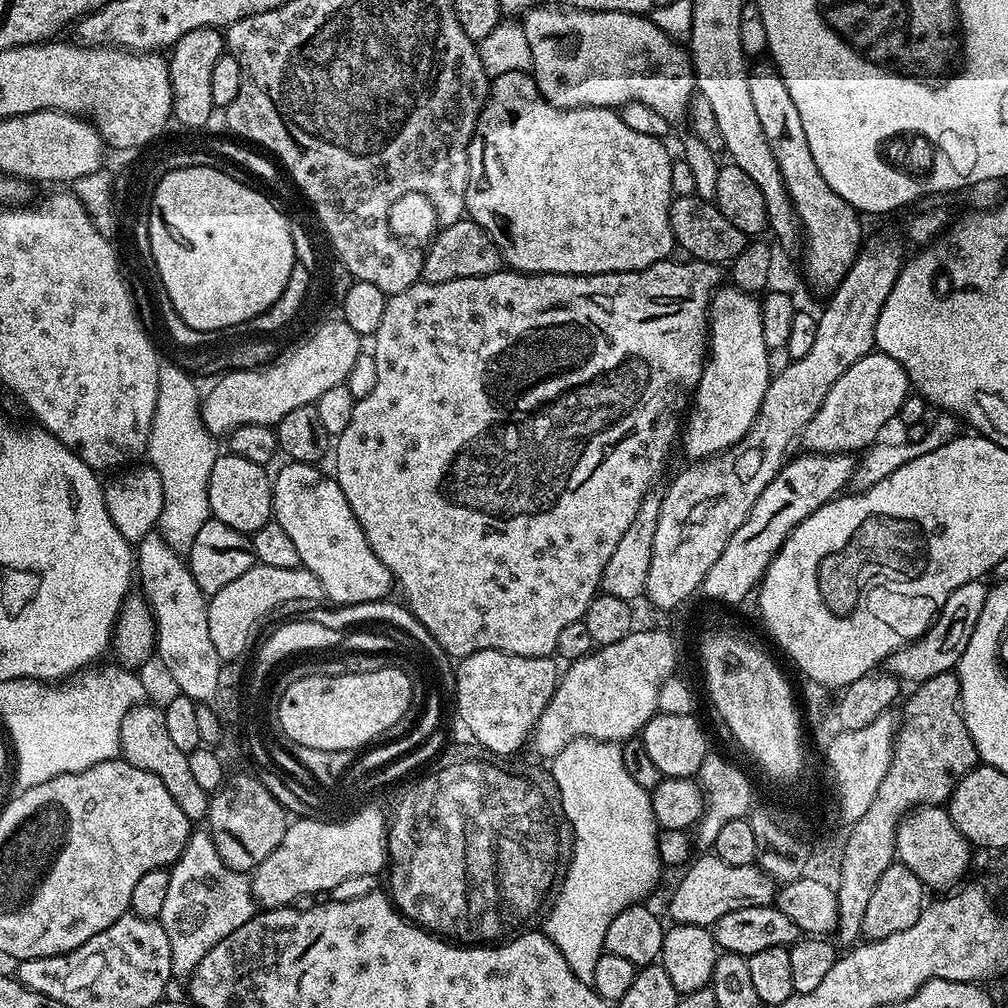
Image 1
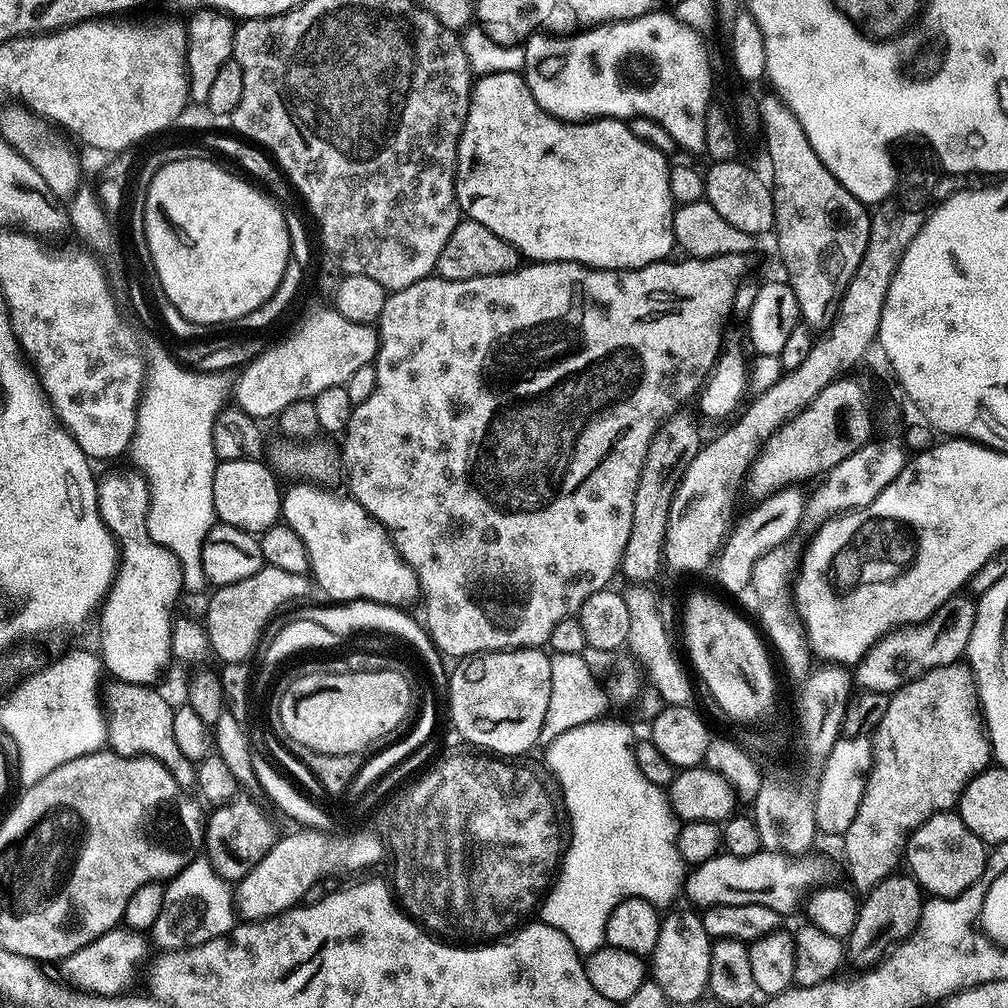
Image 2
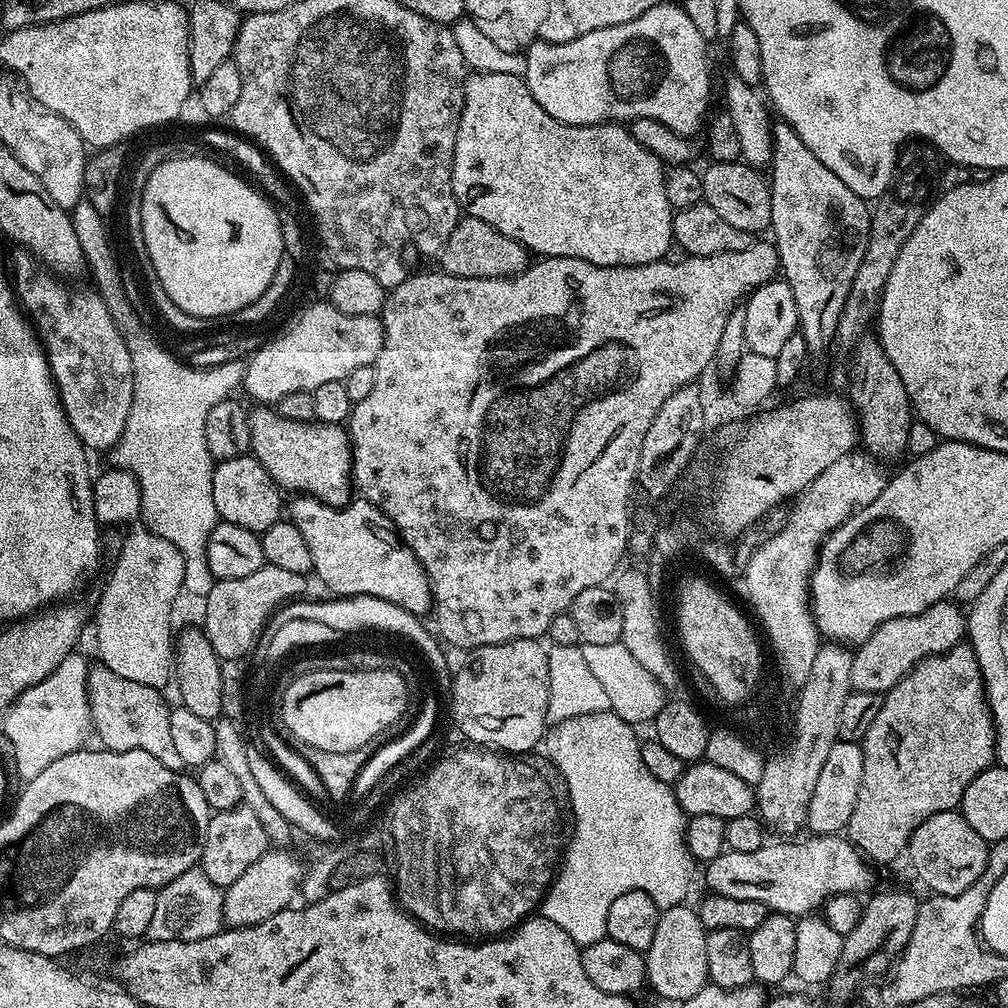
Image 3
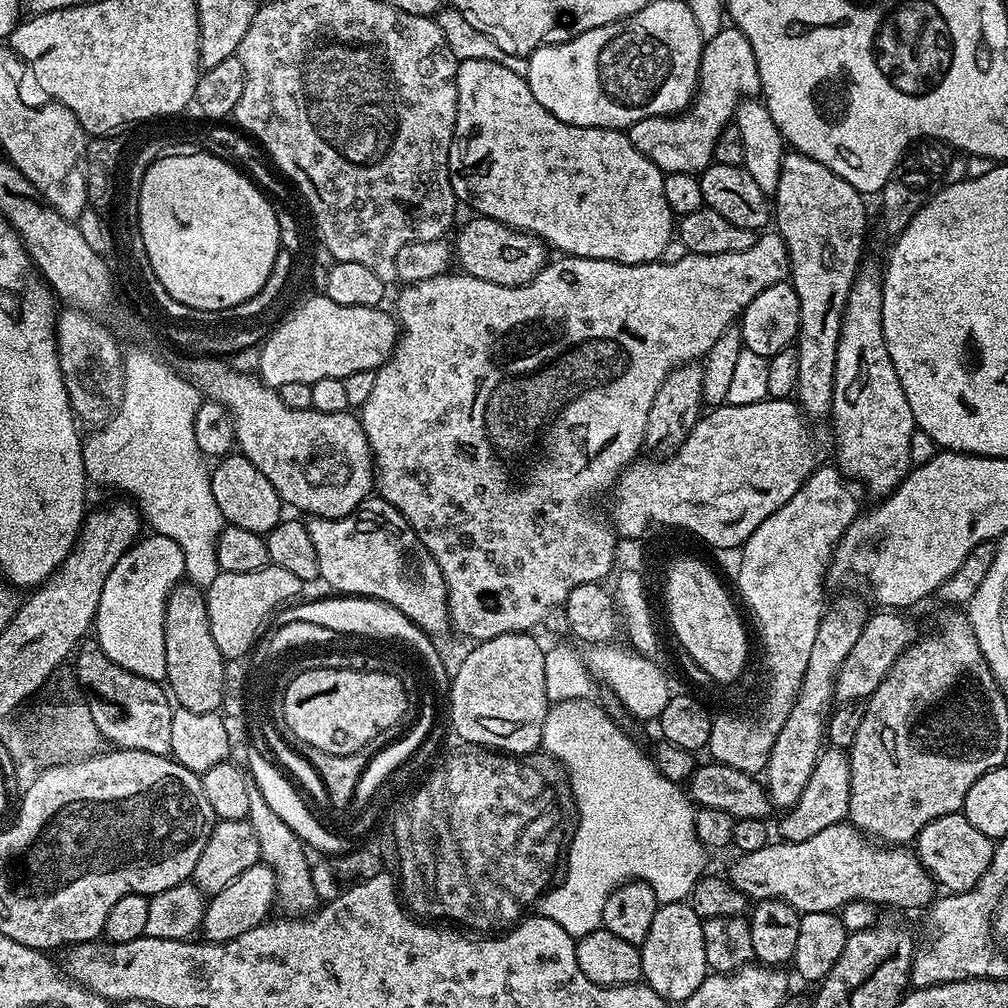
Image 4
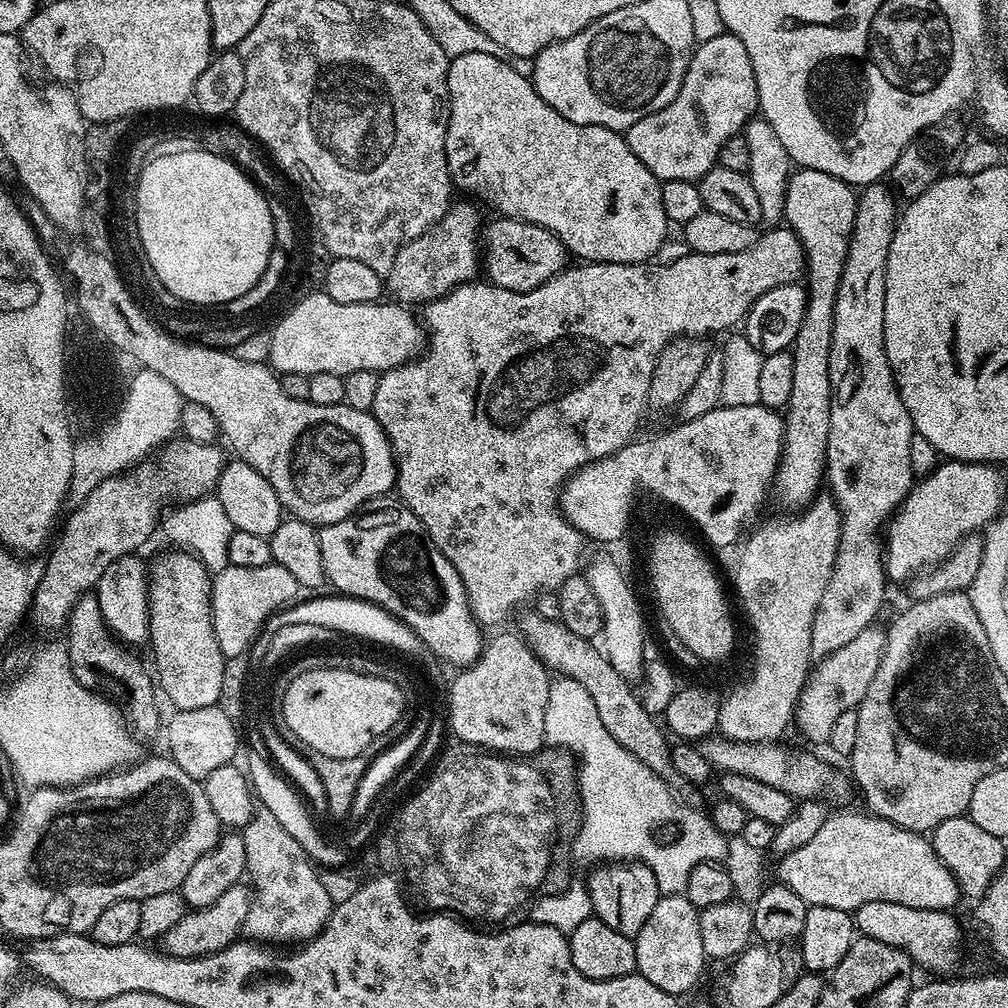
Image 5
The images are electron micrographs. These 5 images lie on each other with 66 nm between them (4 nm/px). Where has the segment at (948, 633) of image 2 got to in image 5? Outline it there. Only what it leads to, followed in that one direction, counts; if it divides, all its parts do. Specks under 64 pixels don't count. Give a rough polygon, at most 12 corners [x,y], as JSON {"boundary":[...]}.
{"boundary":[[885,629],[854,642],[809,671],[794,724],[827,745],[846,710],[859,708],[882,660]]}

